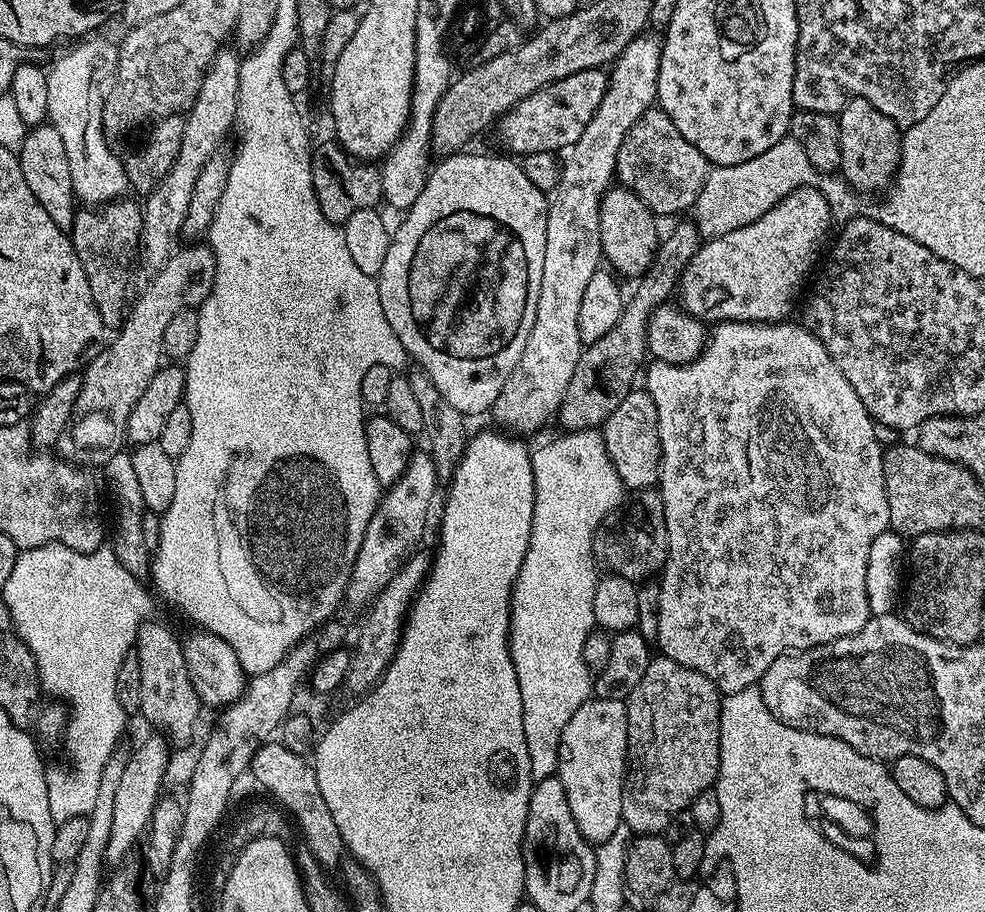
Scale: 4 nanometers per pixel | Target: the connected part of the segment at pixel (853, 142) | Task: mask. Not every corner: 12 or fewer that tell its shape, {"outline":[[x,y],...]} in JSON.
{"outline":[[866,98],[838,113],[839,171],[883,193],[900,169],[902,130]]}

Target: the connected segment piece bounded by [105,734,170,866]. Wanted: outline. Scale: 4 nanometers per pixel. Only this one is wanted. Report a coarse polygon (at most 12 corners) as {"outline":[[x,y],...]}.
{"outline":[[151,734],[124,763],[105,861],[147,829],[169,741]]}

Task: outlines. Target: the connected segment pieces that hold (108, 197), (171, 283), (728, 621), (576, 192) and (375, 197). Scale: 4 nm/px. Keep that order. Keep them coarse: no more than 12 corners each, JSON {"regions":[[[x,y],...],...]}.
{"regions":[[[84,40],[47,69],[47,123],[76,199],[130,188],[108,145],[104,98],[120,50]],[[181,247],[82,372],[59,455],[102,466],[162,366],[162,334],[210,294],[216,259]],[[826,346],[652,360],[655,643],[724,694],[870,619],[885,449]],[[645,30],[563,161],[548,202],[530,338],[490,409],[536,432],[582,351],[601,271],[600,203],[626,134],[656,104],[662,40]],[[339,143],[312,149],[312,185],[322,214],[343,226],[376,208],[380,168]]]}

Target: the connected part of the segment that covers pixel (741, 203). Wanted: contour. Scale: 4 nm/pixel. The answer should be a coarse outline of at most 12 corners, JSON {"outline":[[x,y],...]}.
{"outline":[[791,134],[716,166],[694,205],[701,237],[750,226],[817,183]]}

